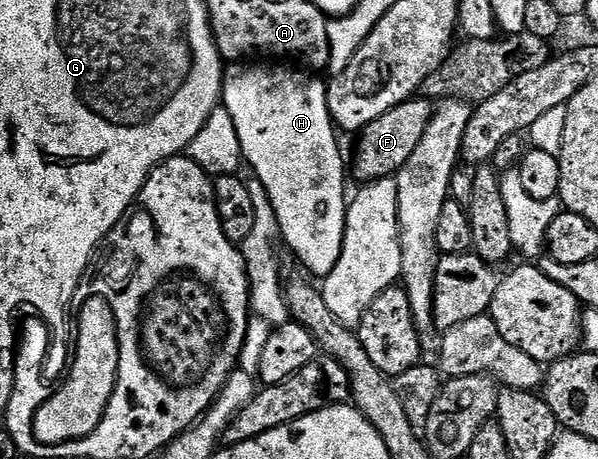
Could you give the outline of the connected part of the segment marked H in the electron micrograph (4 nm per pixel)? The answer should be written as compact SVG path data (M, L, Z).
M286 64L258 65L262 66L250 66L225 79L221 105L232 116L232 124L236 124L236 136L240 136L245 165L254 169L253 177L264 184L272 200L281 241L290 245L291 252L302 261L307 275L315 274L310 276L321 280L330 275L332 268L336 268L336 260L340 260L348 205L348 166L342 163L342 150L338 147L337 138L339 135L330 116L326 99L327 83L321 82L318 76L305 78L301 69Z

